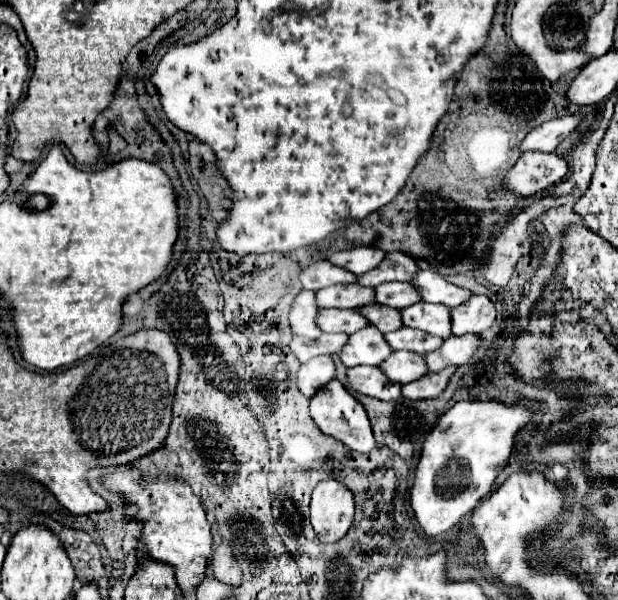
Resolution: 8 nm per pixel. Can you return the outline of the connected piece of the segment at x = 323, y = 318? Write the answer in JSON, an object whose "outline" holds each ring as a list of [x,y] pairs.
{"outline":[[[321,309],[317,313],[317,327],[323,333],[347,333],[347,335],[351,335],[351,333],[367,327],[367,321],[355,309],[353,311]]]}

